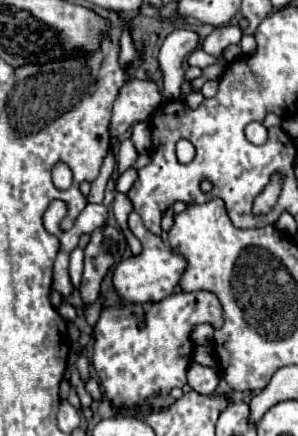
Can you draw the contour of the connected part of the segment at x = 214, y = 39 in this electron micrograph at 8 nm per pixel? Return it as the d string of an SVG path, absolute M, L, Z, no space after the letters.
M224 25L224 27L216 27L202 43L202 49L208 53L208 55L214 55L218 57L228 45L232 43L240 43L244 35L244 29L238 27L238 25Z

